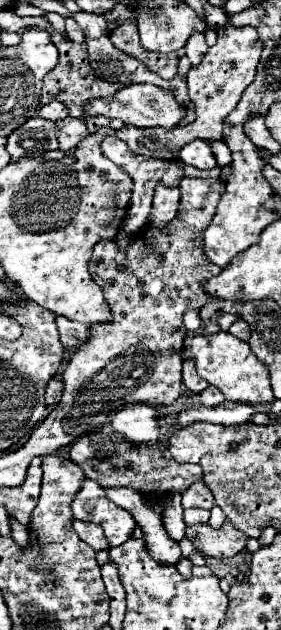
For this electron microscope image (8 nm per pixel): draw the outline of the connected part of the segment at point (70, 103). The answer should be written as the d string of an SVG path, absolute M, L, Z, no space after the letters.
M52 30L52 42L60 50L60 62L58 62L58 66L54 70L48 72L50 88L54 92L62 92L64 96L70 96L70 98L42 98L42 102L40 102L42 106L52 102L52 100L60 100L70 110L70 116L80 118L80 106L84 106L84 102L88 102L88 98L102 98L104 94L112 94L112 90L120 90L120 86L104 82L104 80L96 78L96 74L92 74L92 68L88 66L86 46L84 44L70 42L68 38L64 38L64 34L60 30Z

